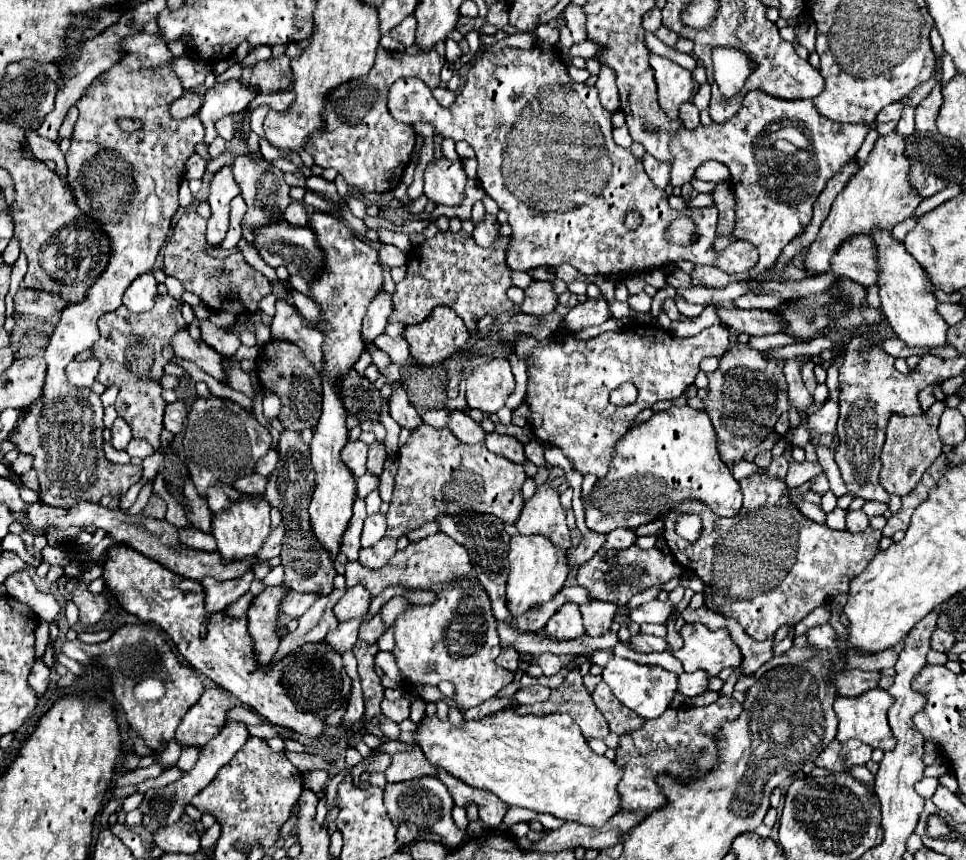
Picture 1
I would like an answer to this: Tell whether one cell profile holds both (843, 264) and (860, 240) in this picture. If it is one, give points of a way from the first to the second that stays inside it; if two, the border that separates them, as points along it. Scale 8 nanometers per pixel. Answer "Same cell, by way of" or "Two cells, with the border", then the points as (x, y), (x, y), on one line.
Same cell, by way of (849, 252)

